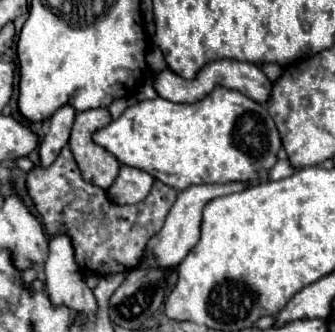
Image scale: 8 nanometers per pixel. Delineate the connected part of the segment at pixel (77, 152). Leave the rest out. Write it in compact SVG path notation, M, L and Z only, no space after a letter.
M105 108L77 112L71 128L71 138L69 138L69 148L75 156L81 176L93 186L99 186L103 190L107 190L113 184L121 164L105 148L97 146L91 140L91 134L107 126L109 122L111 122L111 116Z

